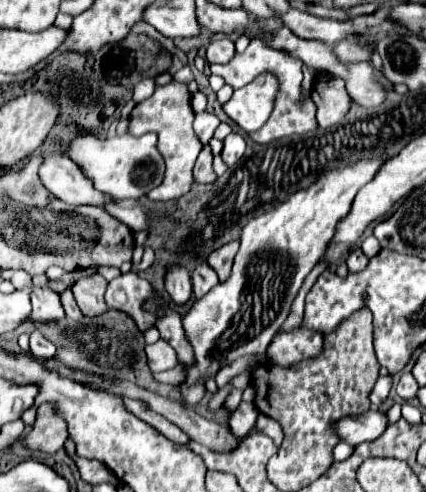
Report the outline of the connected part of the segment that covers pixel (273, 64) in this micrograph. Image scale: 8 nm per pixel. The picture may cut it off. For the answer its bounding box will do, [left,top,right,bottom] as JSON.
[210,38,318,144]

